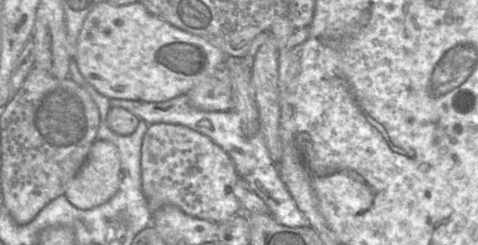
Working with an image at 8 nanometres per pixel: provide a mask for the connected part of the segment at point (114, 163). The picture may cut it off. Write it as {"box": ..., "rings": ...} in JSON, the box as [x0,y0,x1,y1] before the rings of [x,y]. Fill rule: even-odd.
{"box":[65,140,122,210],"rings":[[[96,140],[90,148],[84,165],[69,182],[65,196],[76,208],[89,210],[110,200],[118,191],[122,178],[118,148],[110,141]]]}

